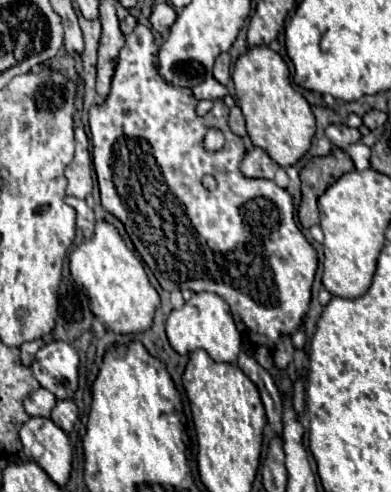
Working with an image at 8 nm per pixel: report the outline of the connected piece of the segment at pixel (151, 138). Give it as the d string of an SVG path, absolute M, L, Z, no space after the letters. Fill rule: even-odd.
M136 25L134 31L126 35L126 45L120 51L110 97L104 105L90 109L92 157L102 205L124 223L136 251L152 269L162 289L174 291L176 287L186 287L196 293L212 291L220 295L230 305L234 321L240 321L248 329L252 345L276 347L282 335L294 335L304 323L318 267L316 249L308 243L294 221L292 195L286 189L280 189L274 181L246 179L240 173L238 165L246 147L244 141L228 129L228 107L222 99L214 101L208 115L198 117L194 111L198 101L192 91L168 85L160 73L156 73L158 53L160 41L154 31ZM210 127L222 129L226 137L224 147L214 153L208 153L202 147L204 133ZM204 175L212 175L218 181L216 191L206 191L202 187Z

